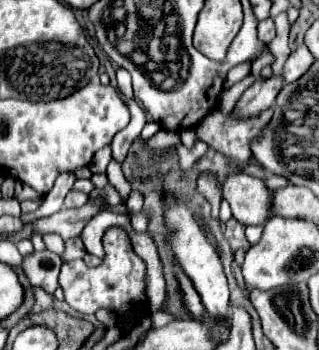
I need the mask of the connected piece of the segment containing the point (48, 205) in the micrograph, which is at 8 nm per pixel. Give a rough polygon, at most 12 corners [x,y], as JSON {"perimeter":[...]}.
{"perimeter":[[60,174],[42,205],[21,214],[23,224],[50,216],[63,208],[72,189],[68,175]]}

